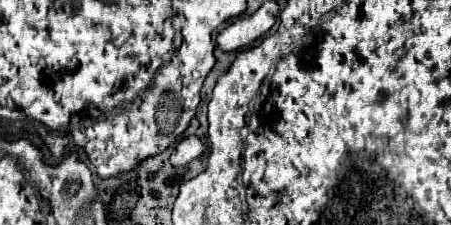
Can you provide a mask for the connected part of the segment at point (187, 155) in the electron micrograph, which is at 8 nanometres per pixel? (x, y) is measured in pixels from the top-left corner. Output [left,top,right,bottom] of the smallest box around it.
[170,135,204,167]

